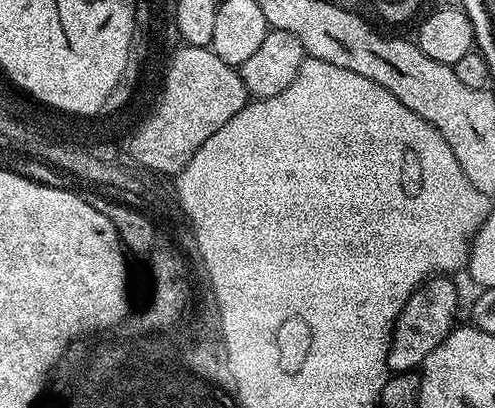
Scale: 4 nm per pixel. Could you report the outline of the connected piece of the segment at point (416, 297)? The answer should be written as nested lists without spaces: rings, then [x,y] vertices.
[[[437,273],[411,293],[407,305],[399,313],[393,326],[393,336],[389,342],[390,372],[412,371],[424,364],[426,357],[449,336],[455,326],[453,318],[457,315],[457,287],[452,278]]]

